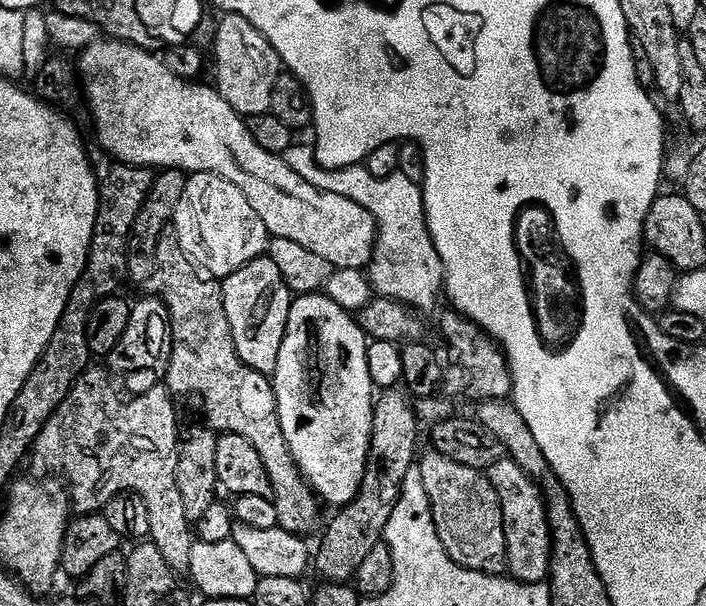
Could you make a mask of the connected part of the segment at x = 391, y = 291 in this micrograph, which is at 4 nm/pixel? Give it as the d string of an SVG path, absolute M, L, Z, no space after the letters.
M300 142L293 143L292 148L285 152L282 158L303 180L310 182L310 186L358 202L358 206L362 206L376 219L376 250L366 269L375 295L389 300L401 300L417 312L428 314L435 306L436 299L442 296L445 287L444 263L428 229L423 187L410 182L410 178L406 178L401 172L378 178L370 174L367 166L327 168L320 163L313 149L311 152Z

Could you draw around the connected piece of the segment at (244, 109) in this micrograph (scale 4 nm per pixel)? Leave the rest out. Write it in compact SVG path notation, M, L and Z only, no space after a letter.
M228 14L223 19L224 21L216 28L216 81L214 81L216 91L222 94L222 98L226 98L226 102L230 102L230 106L238 115L245 118L271 112L274 82L278 82L282 75L279 54L274 50L272 43L246 18Z

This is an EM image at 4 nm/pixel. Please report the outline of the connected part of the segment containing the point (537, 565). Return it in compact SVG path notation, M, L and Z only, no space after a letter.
M511 458L498 461L494 467L487 469L486 475L502 502L508 551L506 568L511 579L518 580L521 584L545 583L552 571L552 531L541 485L526 475L522 466L518 466L518 462Z

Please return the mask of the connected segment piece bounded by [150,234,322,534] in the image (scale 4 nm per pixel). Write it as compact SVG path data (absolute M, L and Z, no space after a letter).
M166 234L160 240L156 251L156 273L153 274L150 284L151 287L157 288L153 289L172 312L172 365L166 373L168 391L176 398L200 396L201 402L204 403L204 412L208 415L207 427L216 429L220 434L233 432L244 436L256 447L264 463L264 472L268 475L270 499L278 510L279 527L285 528L287 532L308 534L320 516L321 501L301 475L299 464L288 451L288 443L282 434L282 426L276 413L276 395L272 389L271 379L246 367L242 358L238 358L234 346L234 334L230 330L230 318L226 318L221 281L201 275L197 265L193 264L182 250L180 239L174 234Z

